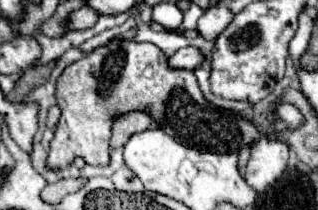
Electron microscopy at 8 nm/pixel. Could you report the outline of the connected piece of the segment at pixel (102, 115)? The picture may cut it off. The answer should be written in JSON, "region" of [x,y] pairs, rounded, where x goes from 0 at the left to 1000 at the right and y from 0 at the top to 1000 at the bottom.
{"region":[[[349,186],[336,214],[292,233],[261,281],[204,319],[186,357],[173,405],[173,471],[192,519],[192,557],[173,614],[173,652],[160,671],[160,719],[148,786],[167,805],[192,805],[230,776],[236,748],[261,748],[267,776],[286,786],[336,786],[343,776],[343,652],[349,652],[349,586],[393,529],[418,519],[469,519],[487,586],[544,643],[557,671],[594,700],[714,729],[752,719],[764,690],[789,690],[814,643],[796,586],[745,548],[739,529],[676,519],[626,433],[619,376],[594,329],[538,329],[525,310],[525,262],[481,205],[431,205],[412,186]]]}

